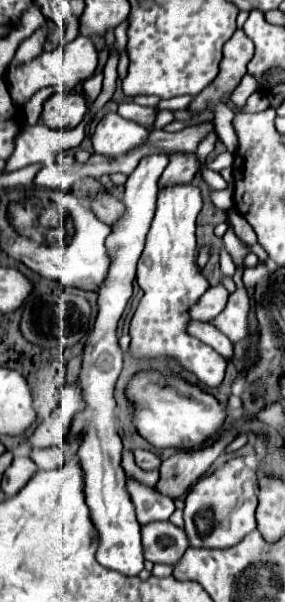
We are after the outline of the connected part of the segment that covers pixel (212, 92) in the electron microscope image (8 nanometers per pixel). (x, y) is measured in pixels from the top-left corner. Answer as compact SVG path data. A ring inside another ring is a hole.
M238 29L224 45L224 59L220 63L218 77L202 93L198 93L188 107L192 113L196 113L196 117L186 121L186 123L172 121L164 129L166 131L180 131L186 125L194 125L194 123L214 119L212 113L206 109L206 103L208 101L222 101L224 95L230 95L234 91L234 87L246 75L246 65L252 59L252 55L254 55L254 43L250 43L246 33L242 29Z

